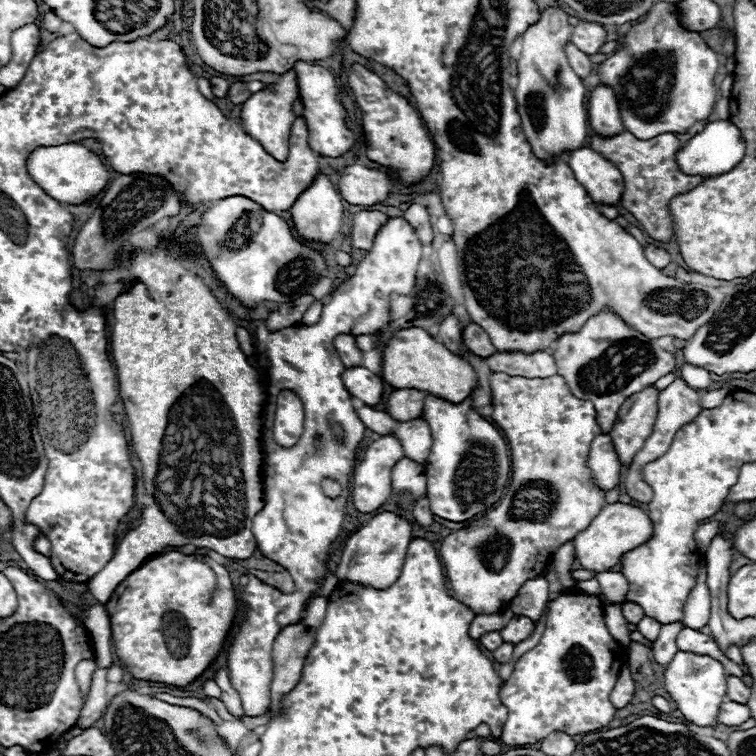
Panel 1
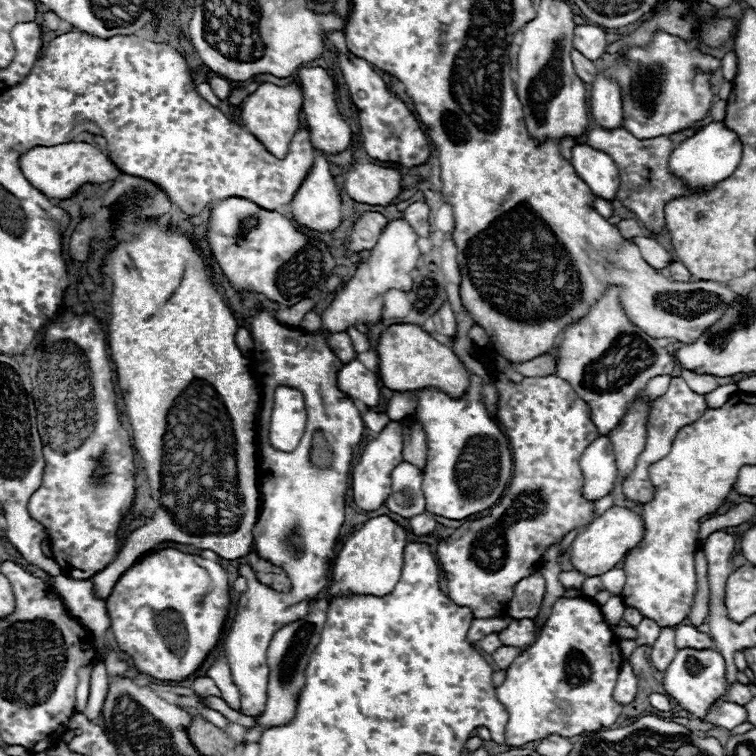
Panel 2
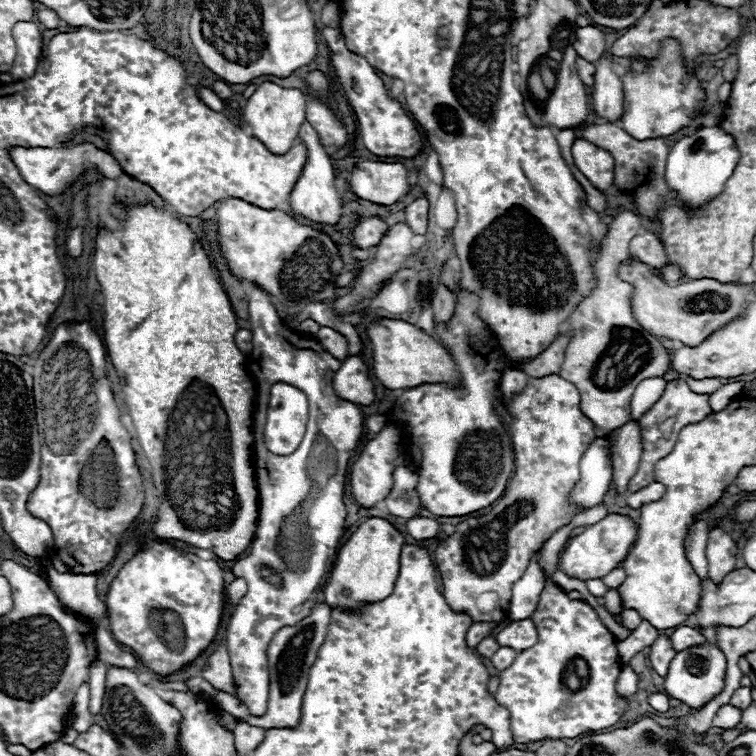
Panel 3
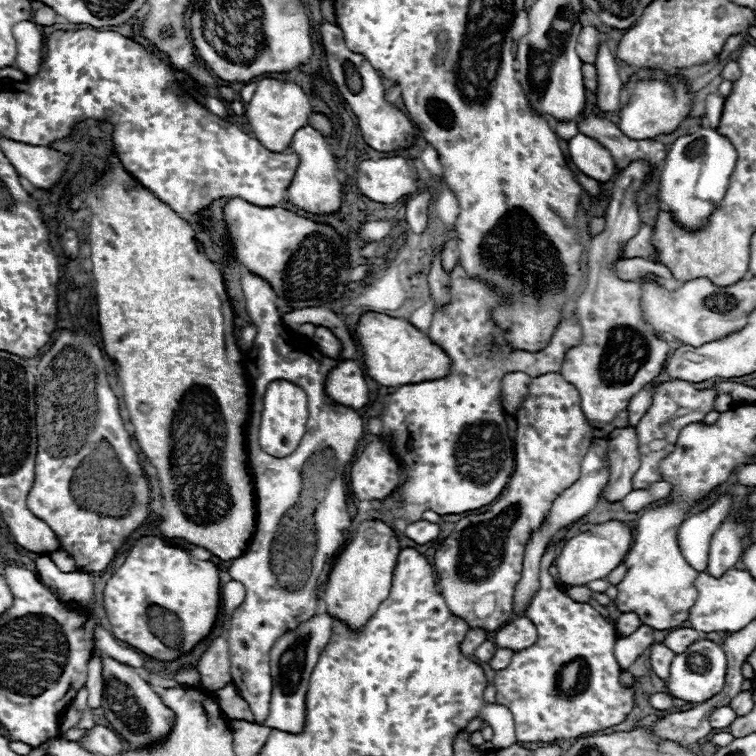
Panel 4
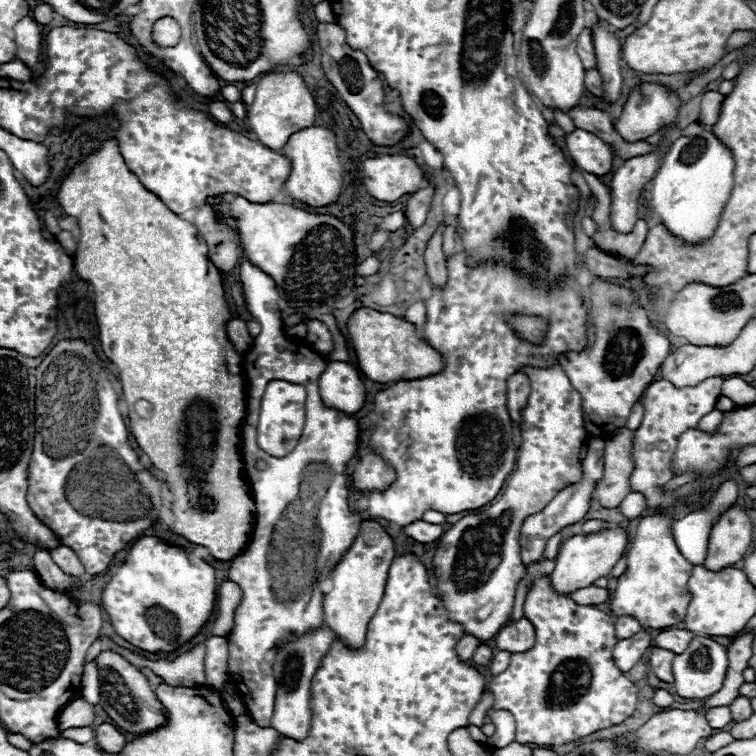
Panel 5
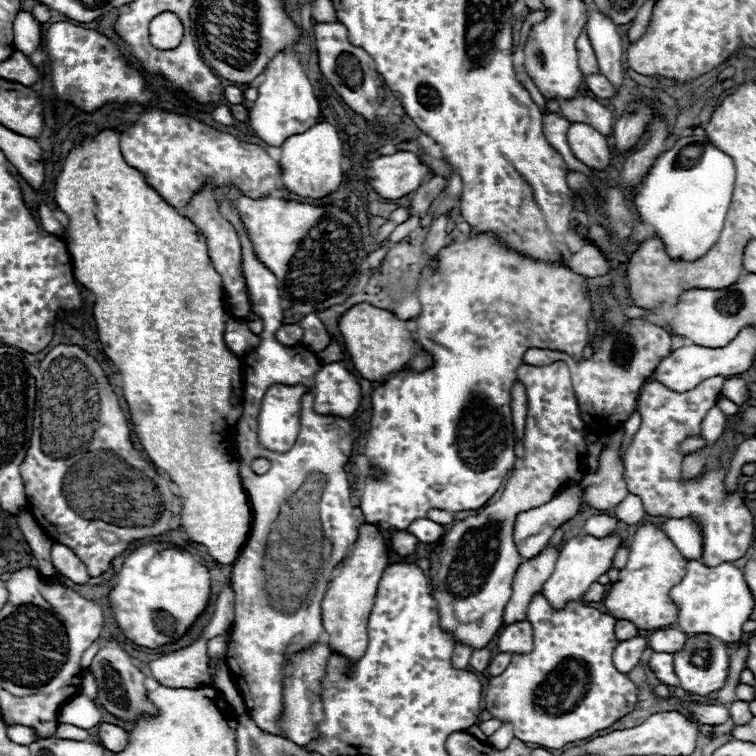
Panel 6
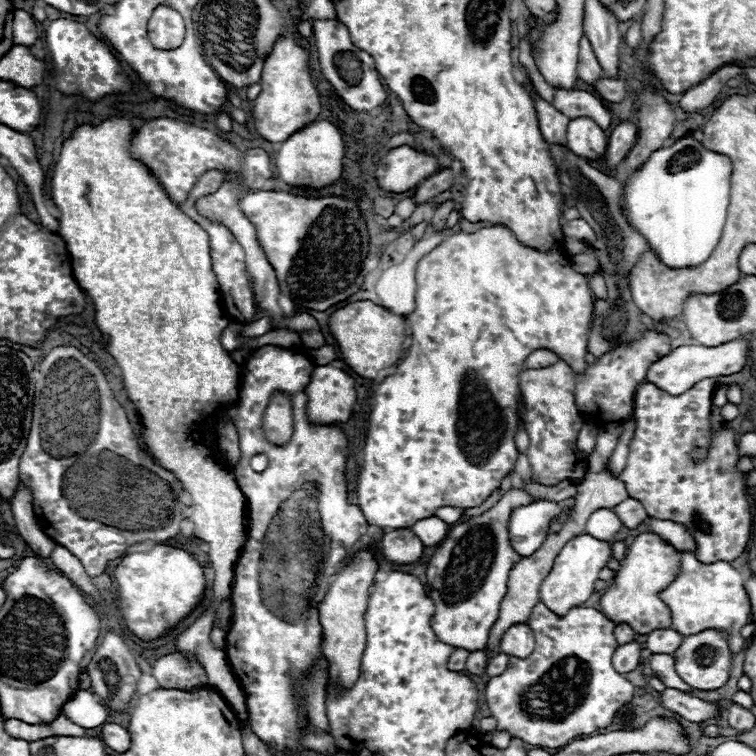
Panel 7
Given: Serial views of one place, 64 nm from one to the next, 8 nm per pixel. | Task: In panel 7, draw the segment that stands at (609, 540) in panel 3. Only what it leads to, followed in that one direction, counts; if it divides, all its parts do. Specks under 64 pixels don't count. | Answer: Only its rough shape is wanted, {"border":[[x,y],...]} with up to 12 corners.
{"border":[[572,538],[542,580],[540,602],[556,616],[592,596],[610,542]]}

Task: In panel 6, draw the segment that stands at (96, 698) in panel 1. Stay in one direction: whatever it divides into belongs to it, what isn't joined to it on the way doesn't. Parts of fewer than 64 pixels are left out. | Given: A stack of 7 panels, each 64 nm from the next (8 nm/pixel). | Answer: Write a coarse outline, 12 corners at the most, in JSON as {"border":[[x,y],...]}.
{"border":[[84,670],[82,692],[96,698],[98,688],[90,670]]}

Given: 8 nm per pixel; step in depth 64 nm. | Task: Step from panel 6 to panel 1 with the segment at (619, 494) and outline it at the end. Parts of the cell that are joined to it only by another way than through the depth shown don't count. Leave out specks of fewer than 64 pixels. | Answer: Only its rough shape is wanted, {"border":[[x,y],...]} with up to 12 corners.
{"border":[[658,390],[622,404],[610,430],[622,466],[630,466],[652,432]]}

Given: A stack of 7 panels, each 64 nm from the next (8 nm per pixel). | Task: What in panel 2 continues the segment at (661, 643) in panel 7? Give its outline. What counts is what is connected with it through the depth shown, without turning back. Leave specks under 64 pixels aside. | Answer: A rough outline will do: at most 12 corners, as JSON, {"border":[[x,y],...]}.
{"border":[[694,626],[676,628],[676,648],[714,648]]}

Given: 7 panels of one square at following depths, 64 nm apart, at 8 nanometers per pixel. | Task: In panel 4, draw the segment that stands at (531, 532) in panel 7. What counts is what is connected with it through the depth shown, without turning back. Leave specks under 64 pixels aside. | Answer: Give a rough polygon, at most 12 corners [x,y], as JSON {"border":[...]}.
{"border":[[596,438],[580,478],[530,534],[514,614],[538,590],[540,558],[560,528],[596,506],[608,482],[606,440]]}

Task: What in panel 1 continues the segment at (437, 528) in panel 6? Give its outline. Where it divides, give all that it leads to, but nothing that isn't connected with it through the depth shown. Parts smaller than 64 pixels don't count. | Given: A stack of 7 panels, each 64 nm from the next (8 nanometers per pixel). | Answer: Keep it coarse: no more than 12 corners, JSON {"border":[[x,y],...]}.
{"border":[[422,498],[414,508],[414,522],[422,528],[432,526],[428,498]]}

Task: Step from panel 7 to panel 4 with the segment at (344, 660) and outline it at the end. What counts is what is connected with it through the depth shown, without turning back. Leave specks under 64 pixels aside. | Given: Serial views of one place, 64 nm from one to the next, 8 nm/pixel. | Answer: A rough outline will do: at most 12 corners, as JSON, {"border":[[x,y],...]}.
{"border":[[358,526],[324,592],[326,612],[362,632],[392,586],[400,544]]}

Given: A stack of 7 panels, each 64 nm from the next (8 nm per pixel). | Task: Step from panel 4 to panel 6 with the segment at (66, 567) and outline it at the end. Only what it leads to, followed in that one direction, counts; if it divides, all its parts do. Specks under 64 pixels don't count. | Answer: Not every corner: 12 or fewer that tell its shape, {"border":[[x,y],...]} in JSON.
{"border":[[64,544],[52,546],[52,564],[68,580],[86,584],[86,566]]}

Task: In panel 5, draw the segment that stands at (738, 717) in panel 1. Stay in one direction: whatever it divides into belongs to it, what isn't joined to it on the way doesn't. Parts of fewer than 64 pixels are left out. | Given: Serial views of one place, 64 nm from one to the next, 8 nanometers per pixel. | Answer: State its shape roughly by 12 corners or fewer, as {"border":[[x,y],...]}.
{"border":[[728,706],[710,708],[706,720],[712,728],[724,728],[730,720]]}

